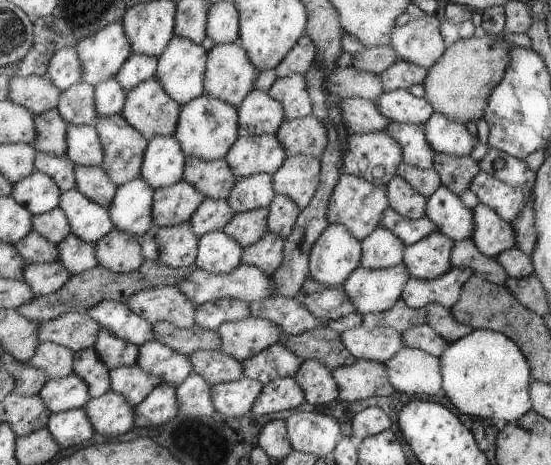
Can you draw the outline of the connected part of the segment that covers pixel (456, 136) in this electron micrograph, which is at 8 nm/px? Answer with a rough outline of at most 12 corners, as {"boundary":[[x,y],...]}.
{"boundary":[[435,112],[422,126],[436,153],[467,156],[479,143],[465,123]]}

